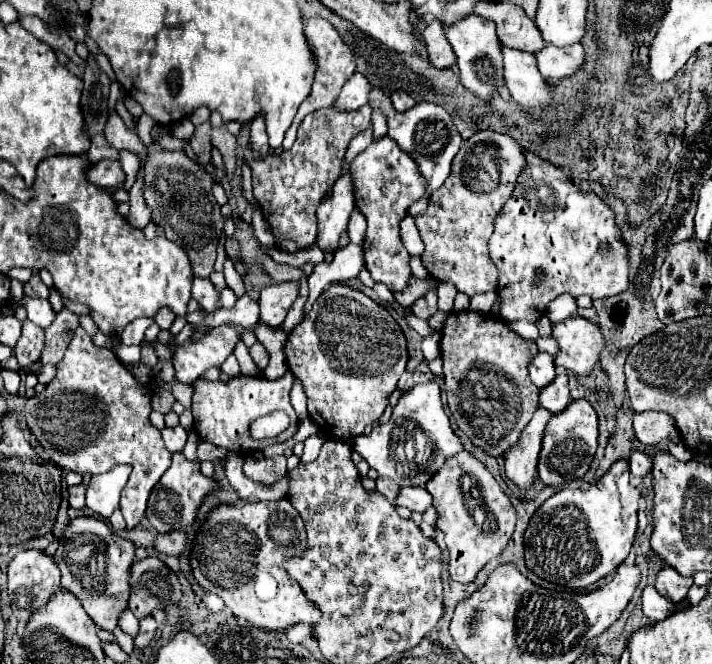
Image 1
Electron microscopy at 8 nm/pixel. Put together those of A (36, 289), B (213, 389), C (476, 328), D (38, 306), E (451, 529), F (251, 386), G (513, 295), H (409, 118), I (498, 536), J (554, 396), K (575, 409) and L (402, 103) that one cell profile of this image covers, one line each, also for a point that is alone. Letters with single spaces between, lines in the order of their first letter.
A
B F
C
D
E I
G
H
J
K
L

